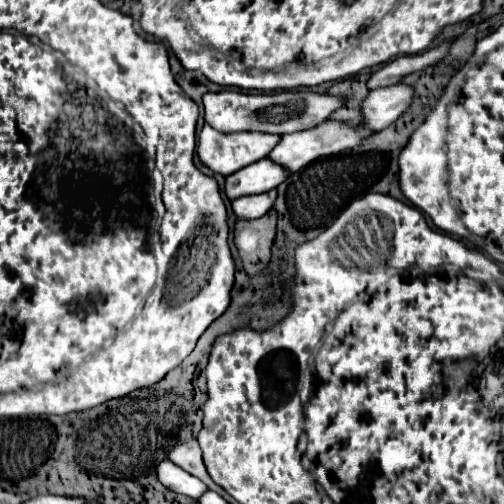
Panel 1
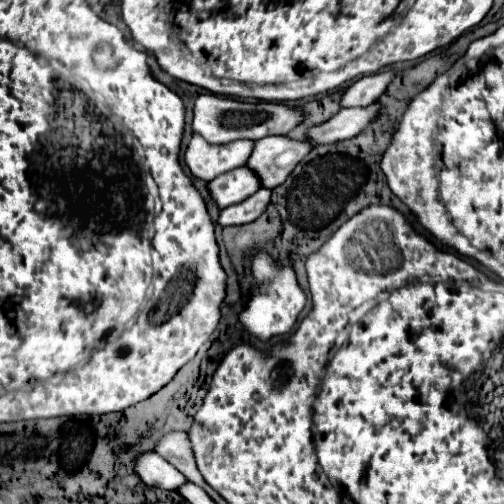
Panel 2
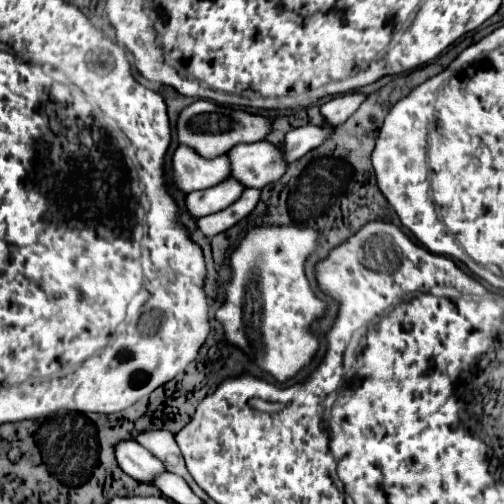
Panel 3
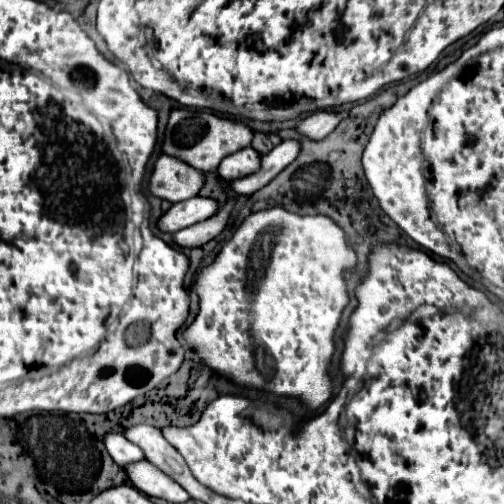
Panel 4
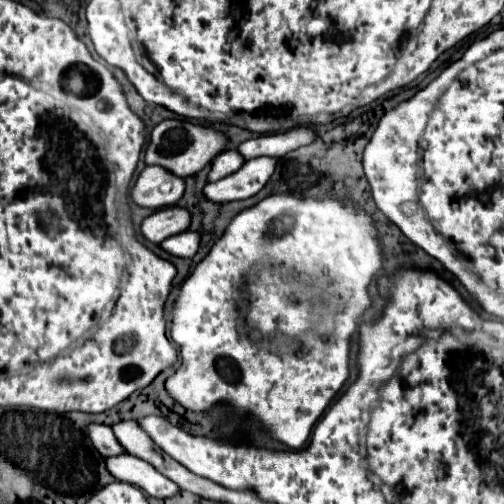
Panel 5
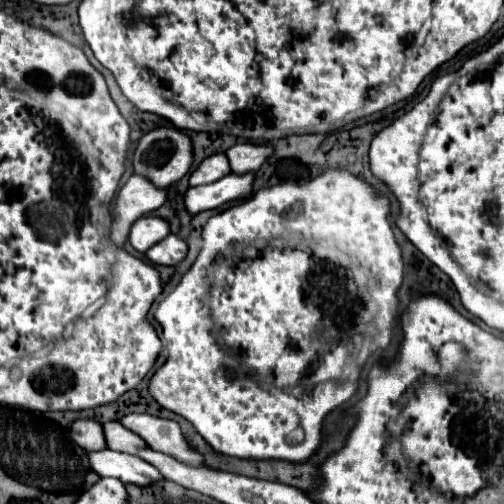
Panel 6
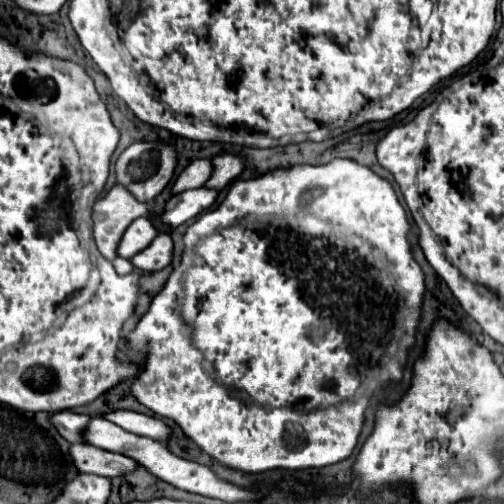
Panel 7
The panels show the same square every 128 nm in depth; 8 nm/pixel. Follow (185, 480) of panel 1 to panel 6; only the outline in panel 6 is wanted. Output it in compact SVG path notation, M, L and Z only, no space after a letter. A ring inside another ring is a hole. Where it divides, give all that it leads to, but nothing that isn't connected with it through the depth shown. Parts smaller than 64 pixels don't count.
M78 418L70 424L70 438L84 450L104 450L106 440L102 432L102 424L90 418Z

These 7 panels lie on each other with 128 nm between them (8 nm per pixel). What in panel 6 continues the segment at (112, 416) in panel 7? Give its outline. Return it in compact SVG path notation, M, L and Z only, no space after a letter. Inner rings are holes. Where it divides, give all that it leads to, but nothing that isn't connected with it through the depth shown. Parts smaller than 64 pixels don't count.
M126 414L120 418L120 422L140 438L148 440L150 448L170 454L182 462L202 464L202 454L190 450L190 446L182 438L180 426L174 420L156 418L150 414Z

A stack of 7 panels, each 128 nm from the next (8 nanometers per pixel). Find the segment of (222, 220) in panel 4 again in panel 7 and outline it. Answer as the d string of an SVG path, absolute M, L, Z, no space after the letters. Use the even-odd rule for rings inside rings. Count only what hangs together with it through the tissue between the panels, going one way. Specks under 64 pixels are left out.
M158 232L150 246L146 246L130 260L134 270L140 272L156 272L168 266L170 262L172 262L172 238L166 232Z

